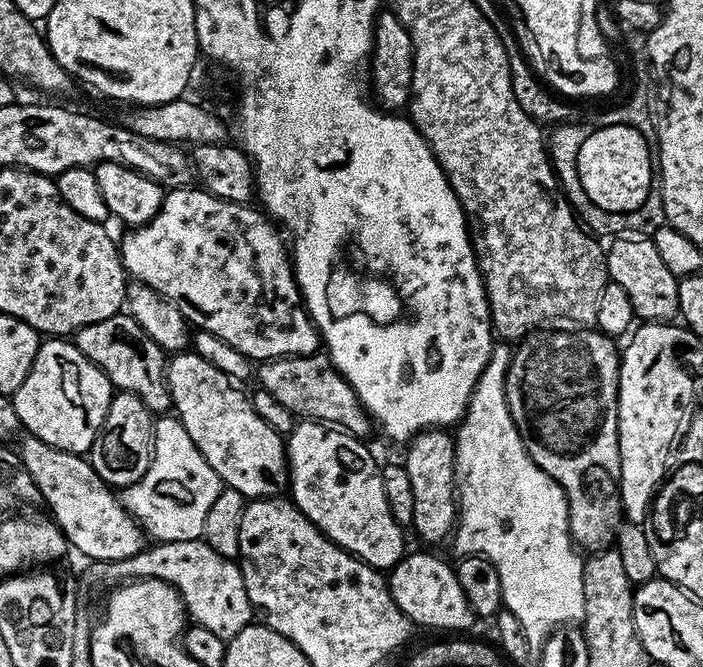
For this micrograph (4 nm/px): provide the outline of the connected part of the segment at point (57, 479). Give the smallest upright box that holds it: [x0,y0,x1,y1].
[18,434,146,563]

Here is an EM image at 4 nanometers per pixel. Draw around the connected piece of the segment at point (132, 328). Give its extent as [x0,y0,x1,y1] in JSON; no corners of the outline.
[74,314,172,414]

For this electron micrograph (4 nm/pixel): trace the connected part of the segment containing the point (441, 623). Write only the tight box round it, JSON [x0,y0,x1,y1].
[390,552,474,634]

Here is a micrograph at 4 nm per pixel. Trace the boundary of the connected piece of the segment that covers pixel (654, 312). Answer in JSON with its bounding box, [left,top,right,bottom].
[606,234,680,322]

